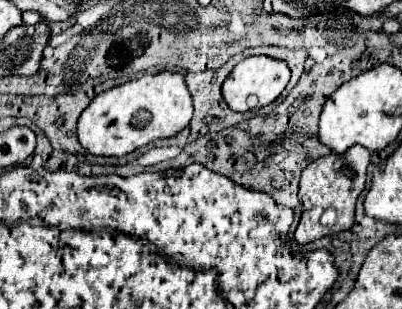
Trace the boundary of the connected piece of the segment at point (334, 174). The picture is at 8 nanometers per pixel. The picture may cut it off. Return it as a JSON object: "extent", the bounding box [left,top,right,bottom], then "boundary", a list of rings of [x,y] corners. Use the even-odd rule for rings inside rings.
{"extent":[294,146,370,244],"boundary":[[[354,146],[350,148],[346,154],[338,156],[338,154],[328,154],[322,156],[318,160],[314,160],[304,172],[302,172],[302,180],[300,180],[300,192],[298,198],[304,206],[300,224],[294,232],[296,240],[300,244],[308,244],[312,240],[318,240],[322,236],[328,234],[336,234],[336,232],[344,232],[350,230],[354,224],[354,208],[356,208],[356,200],[360,196],[360,192],[364,190],[366,184],[366,168],[370,162],[370,150],[366,150],[364,146]],[[326,208],[336,208],[338,212],[338,220],[334,226],[322,226],[320,224],[320,216]]]}

